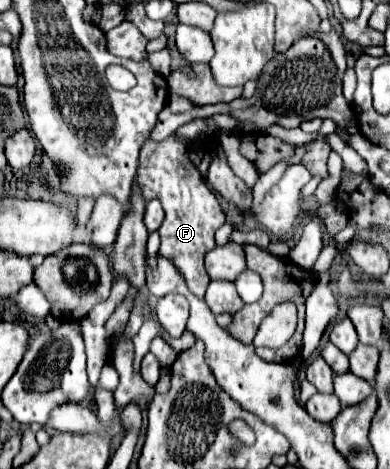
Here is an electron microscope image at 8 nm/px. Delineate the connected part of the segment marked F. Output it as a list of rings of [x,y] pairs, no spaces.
[[[169,136],[162,142],[150,142],[140,150],[138,166],[138,184],[146,200],[158,198],[166,212],[166,218],[160,226],[160,256],[172,260],[186,280],[186,286],[198,298],[204,298],[204,292],[210,284],[210,276],[204,270],[204,254],[216,246],[214,232],[224,224],[224,212],[218,204],[216,194],[208,188],[206,180],[190,162],[189,147],[183,142],[176,142]]]

